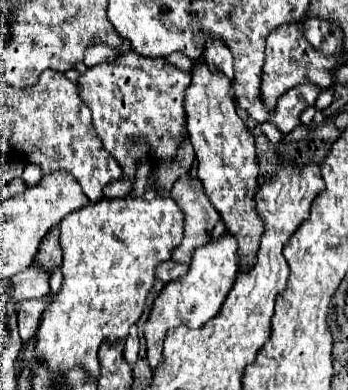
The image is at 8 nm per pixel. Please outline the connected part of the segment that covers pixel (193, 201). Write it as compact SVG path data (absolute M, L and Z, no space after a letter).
M189 174L181 176L175 182L171 198L175 198L185 216L183 240L179 246L175 246L175 252L171 252L171 260L189 264L193 250L211 240L213 228L219 220L219 212L211 206L201 182L191 178Z

